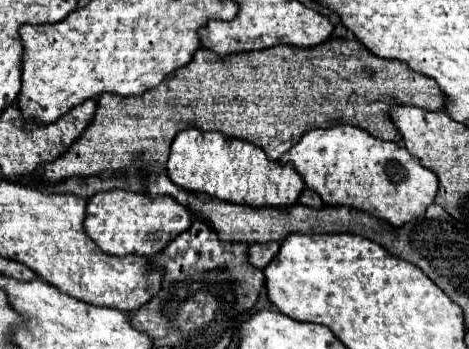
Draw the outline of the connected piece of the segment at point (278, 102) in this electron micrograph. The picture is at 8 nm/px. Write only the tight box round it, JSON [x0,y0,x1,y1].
[16,38,446,186]

